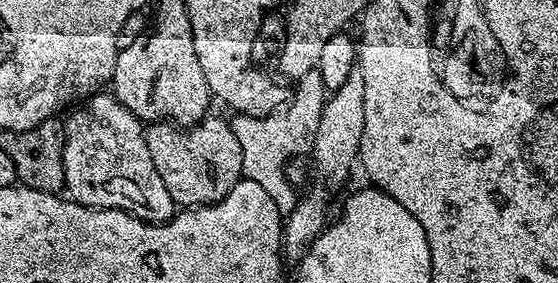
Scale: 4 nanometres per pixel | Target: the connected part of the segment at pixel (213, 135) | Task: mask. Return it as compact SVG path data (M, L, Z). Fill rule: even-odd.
M207 116L189 128L179 128L168 122L151 122L145 127L148 152L152 152L152 164L156 164L156 172L160 172L160 180L164 180L164 188L168 188L168 196L172 196L175 207L210 206L213 202L224 200L224 196L228 196L228 192L232 192L234 185L243 177L240 140L236 140L236 132L232 132L225 117L214 117Z

